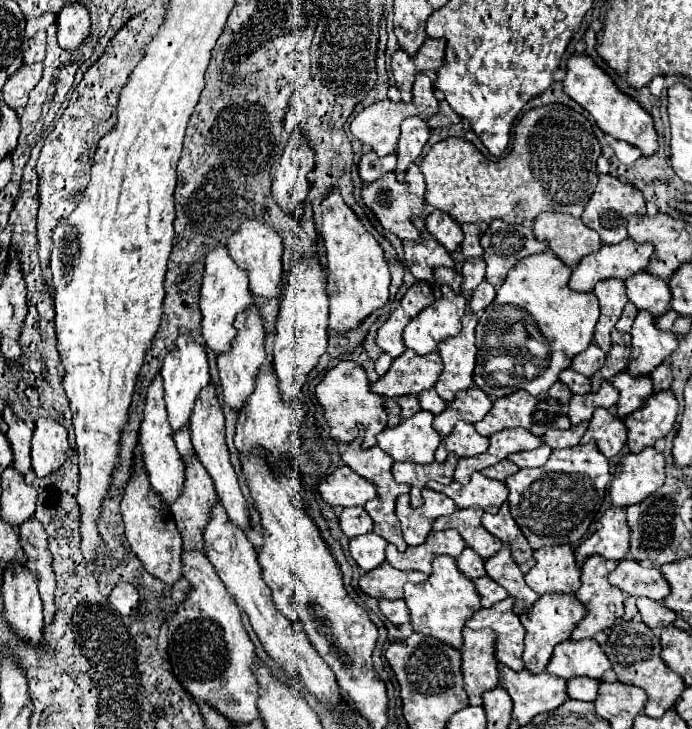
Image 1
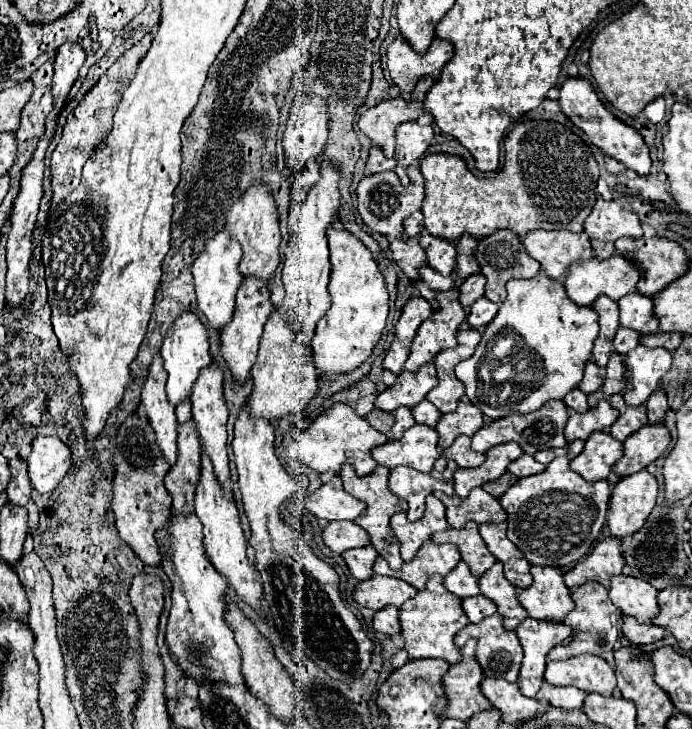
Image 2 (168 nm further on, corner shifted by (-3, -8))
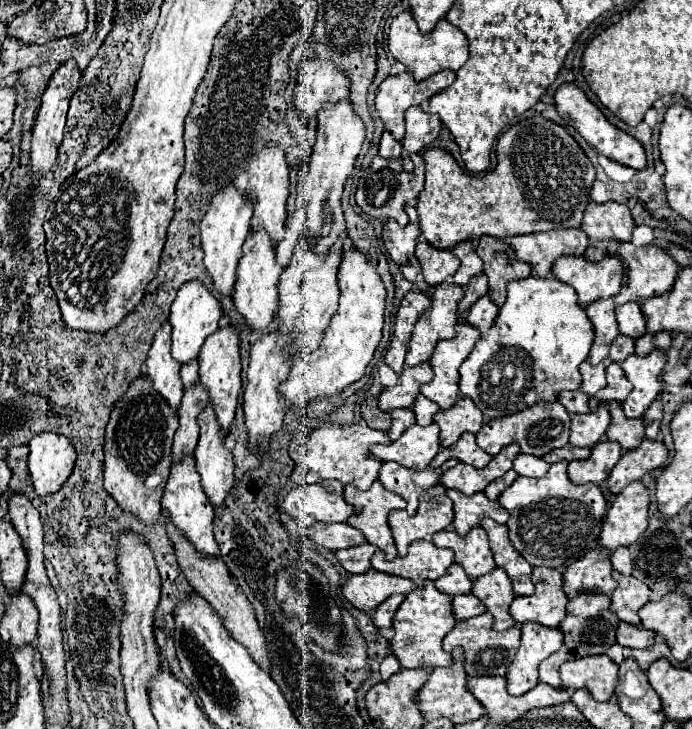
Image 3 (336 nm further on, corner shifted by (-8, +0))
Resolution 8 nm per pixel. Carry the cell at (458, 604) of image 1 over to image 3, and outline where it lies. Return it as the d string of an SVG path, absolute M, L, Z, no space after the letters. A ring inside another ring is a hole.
M426 580L422 588L412 590L406 594L406 600L400 604L396 616L394 616L394 638L390 640L392 652L400 658L402 668L418 668L418 666L450 666L452 654L442 648L444 636L454 628L458 620L466 620L472 616L478 616L486 610L486 606L472 594L460 594L460 596L448 596L440 592L432 580Z

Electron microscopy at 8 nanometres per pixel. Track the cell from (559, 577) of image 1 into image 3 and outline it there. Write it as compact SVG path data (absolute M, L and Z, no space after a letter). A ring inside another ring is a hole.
M538 566L532 572L536 592L532 596L516 596L510 612L512 618L522 622L540 622L544 626L558 626L566 618L568 596L562 590L562 572L556 568Z

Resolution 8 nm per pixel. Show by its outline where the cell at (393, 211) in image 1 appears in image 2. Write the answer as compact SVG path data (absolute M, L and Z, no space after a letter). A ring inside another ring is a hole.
M411 166L407 170L407 174L411 178L409 186L401 186L395 172L383 172L383 174L365 176L357 186L359 216L369 226L371 232L385 234L389 240L395 240L395 238L407 240L407 234L403 230L403 218L407 218L413 212L421 210L421 204L423 204L423 174L421 174L421 170Z

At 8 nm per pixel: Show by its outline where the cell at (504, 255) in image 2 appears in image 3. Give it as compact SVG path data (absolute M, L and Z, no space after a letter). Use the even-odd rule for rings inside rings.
M482 236L476 242L476 252L484 262L484 274L488 276L488 296L502 306L506 302L506 284L530 274L532 266L518 260L514 248L494 236Z

